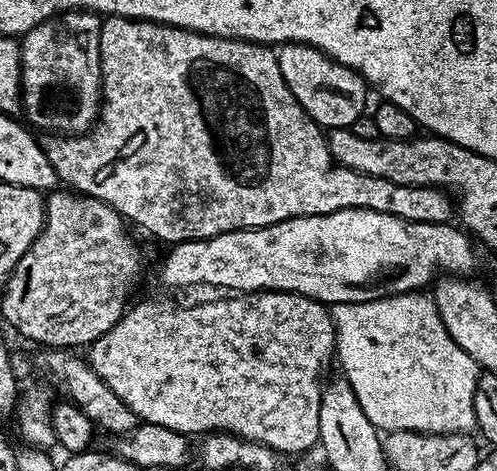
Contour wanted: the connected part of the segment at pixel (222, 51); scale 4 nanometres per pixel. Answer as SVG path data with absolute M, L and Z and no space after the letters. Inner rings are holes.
M107 16L102 20L100 30L100 66L102 67L101 108L98 118L88 132L81 135L50 134L41 141L48 162L55 177L62 180L75 193L91 196L100 202L113 206L131 225L139 224L146 232L151 232L158 240L167 240L167 245L182 244L185 240L207 240L225 232L235 232L245 228L272 226L281 220L297 216L319 216L332 214L336 210L363 208L392 214L412 222L429 224L449 224L455 219L456 204L449 192L441 188L424 186L400 186L384 178L354 172L332 158L326 145L326 136L316 121L303 110L300 102L288 90L284 74L280 74L278 53L265 44L253 44L247 40L229 40L219 36L205 36L187 28L177 28L171 24L157 24L151 20L133 20L127 16Z

